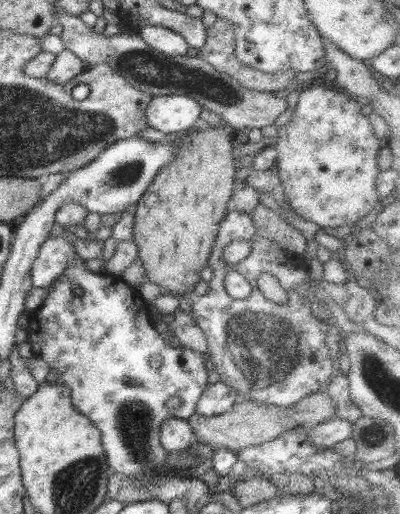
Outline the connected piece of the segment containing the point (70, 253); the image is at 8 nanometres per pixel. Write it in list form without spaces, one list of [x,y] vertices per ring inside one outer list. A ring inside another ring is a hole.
[[[48,236],[31,263],[29,275],[31,287],[49,288],[63,273],[65,267],[78,257],[73,244],[65,236]]]

